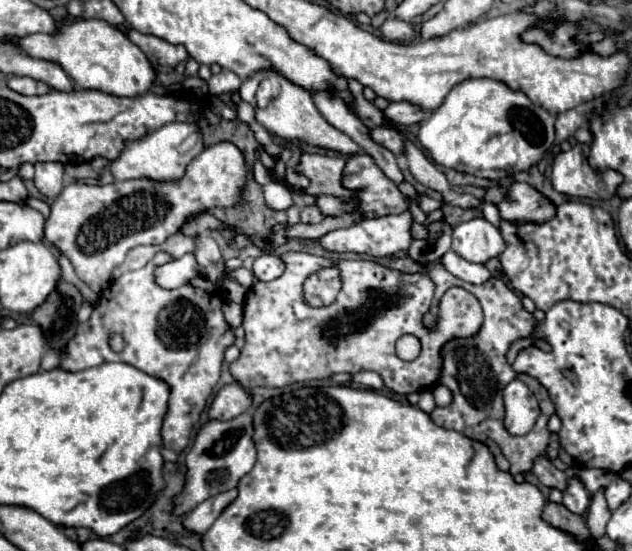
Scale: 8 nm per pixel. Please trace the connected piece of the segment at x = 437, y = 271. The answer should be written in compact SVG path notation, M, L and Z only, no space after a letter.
M441 263L433 265L429 269L429 277L435 283L435 301L439 301L439 297L453 285L463 287L467 291L471 291L483 309L483 317L485 323L481 327L481 331L475 337L465 337L465 339L453 339L447 341L441 349L441 377L439 383L445 385L451 393L453 393L453 403L447 407L435 407L431 413L431 419L439 425L439 427L447 427L447 429L455 429L459 433L463 433L469 439L475 441L495 441L497 447L501 449L501 453L505 455L505 459L511 463L511 473L523 473L531 469L531 459L535 459L535 455L545 453L545 447L549 443L549 429L547 429L547 421L549 417L555 413L555 407L549 399L549 393L545 391L545 387L541 383L527 383L531 389L535 389L535 393L539 395L539 403L541 403L541 415L537 425L531 429L531 433L523 435L523 437L513 437L505 431L503 427L503 399L501 399L501 391L503 387L513 381L513 379L523 379L519 373L515 373L511 369L511 365L505 361L505 353L509 349L509 345L521 337L529 337L533 327L535 327L535 317L523 309L521 299L501 281L501 279L489 279L483 285L473 285L473 283L465 283L461 279L457 279L455 275L451 275Z

